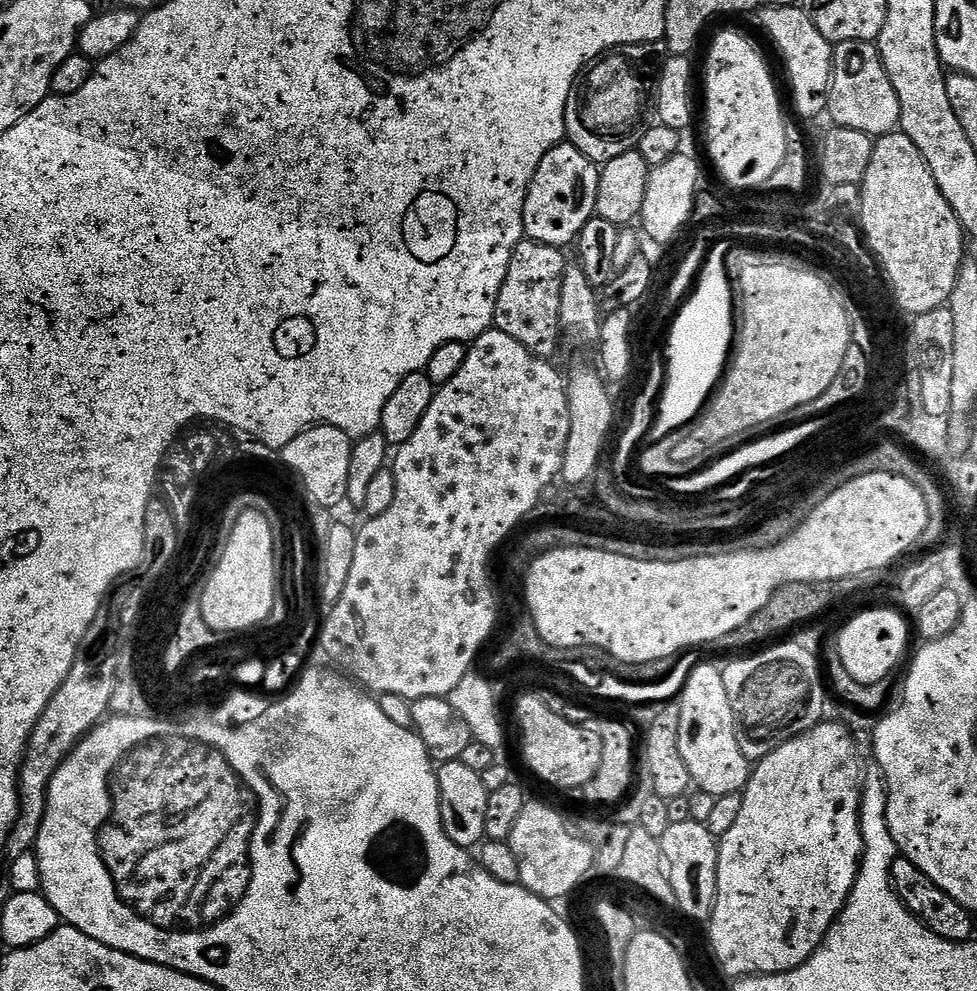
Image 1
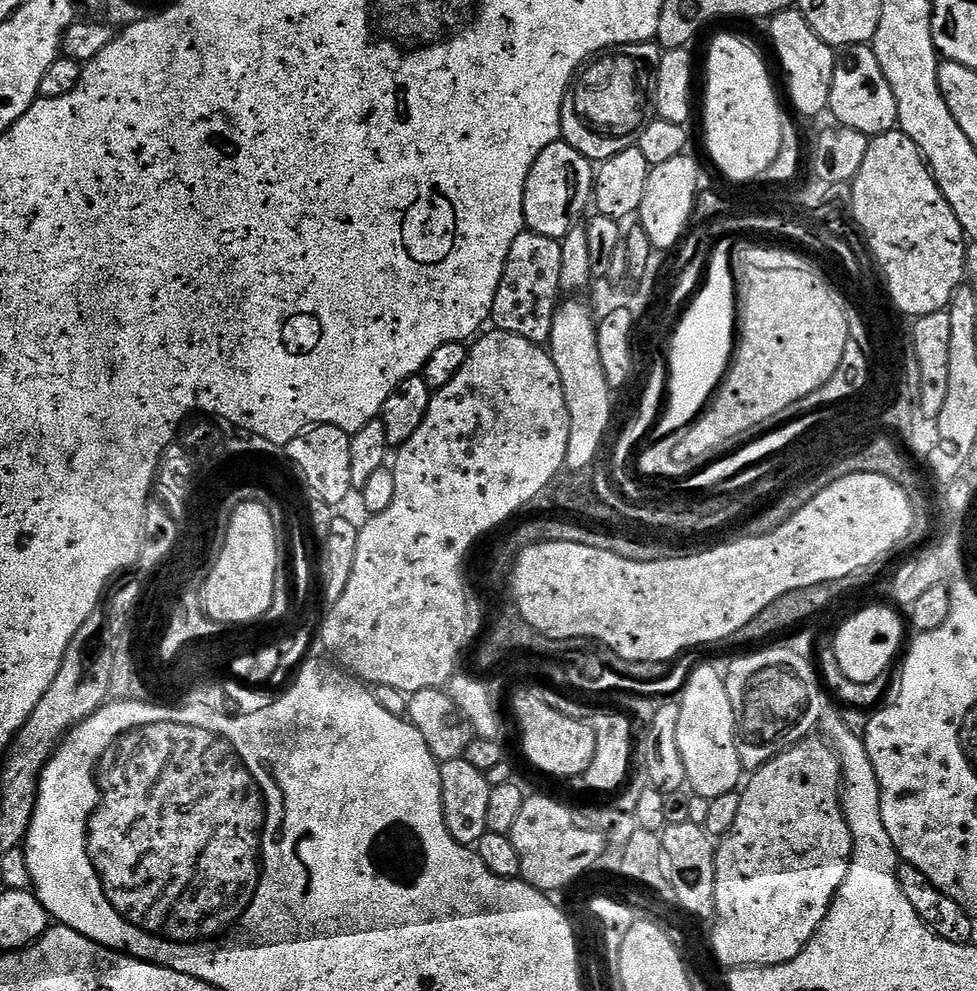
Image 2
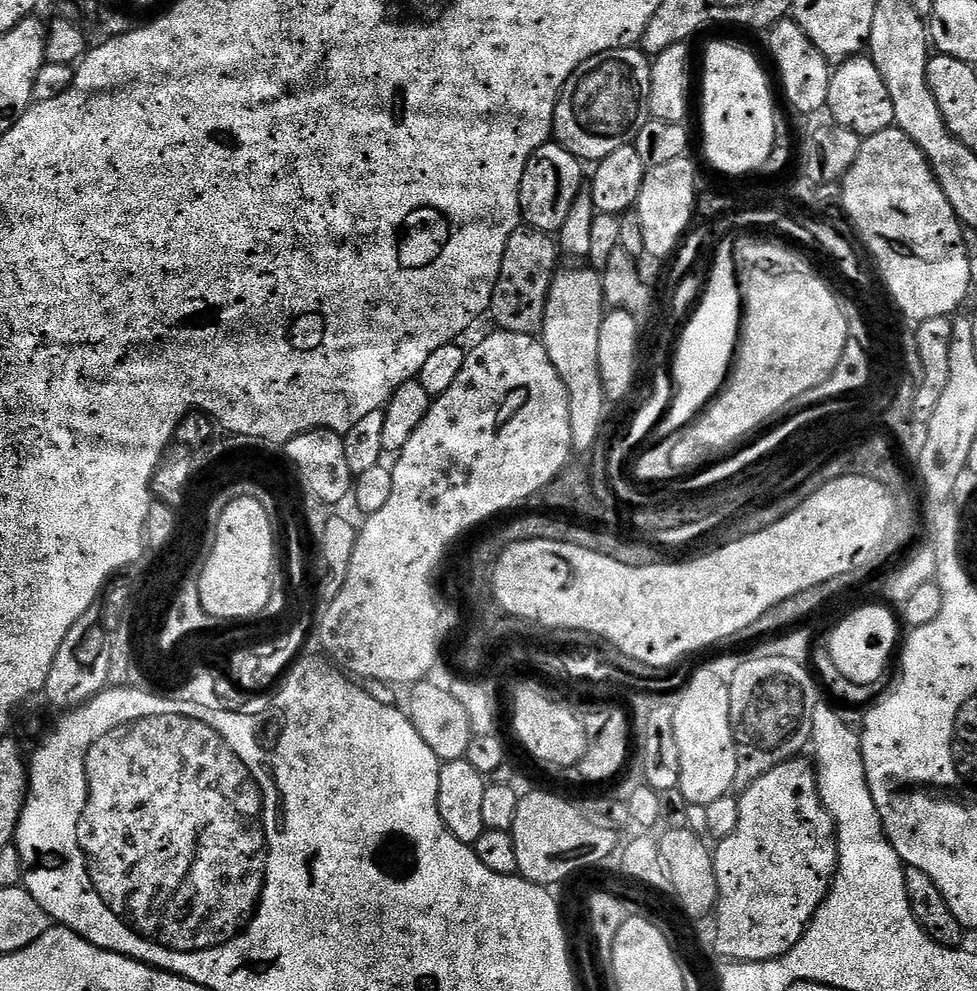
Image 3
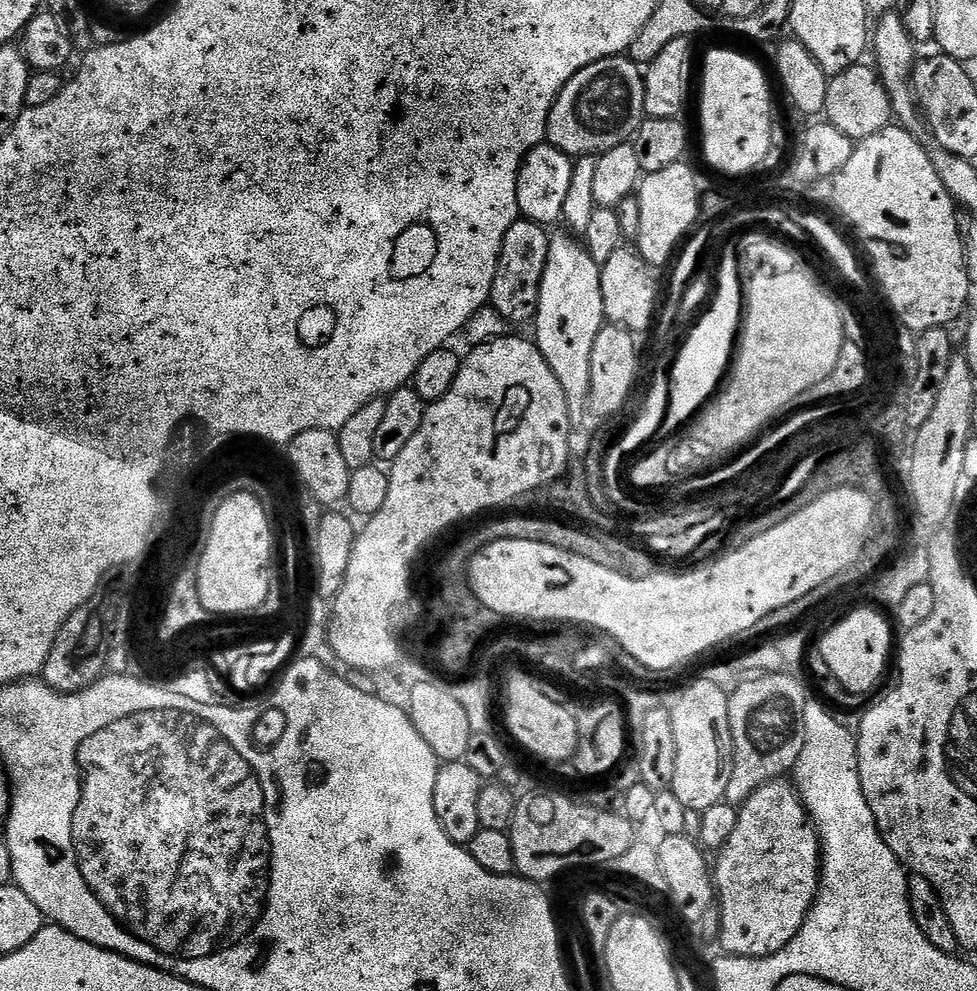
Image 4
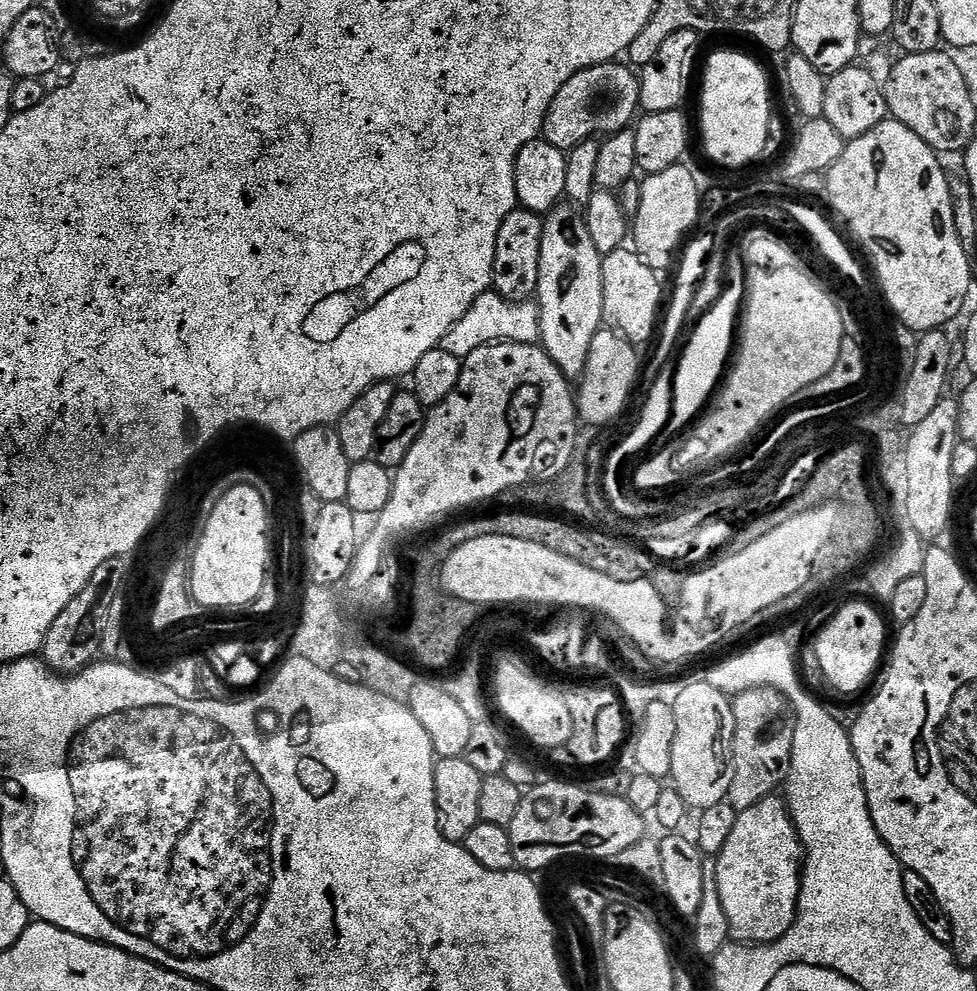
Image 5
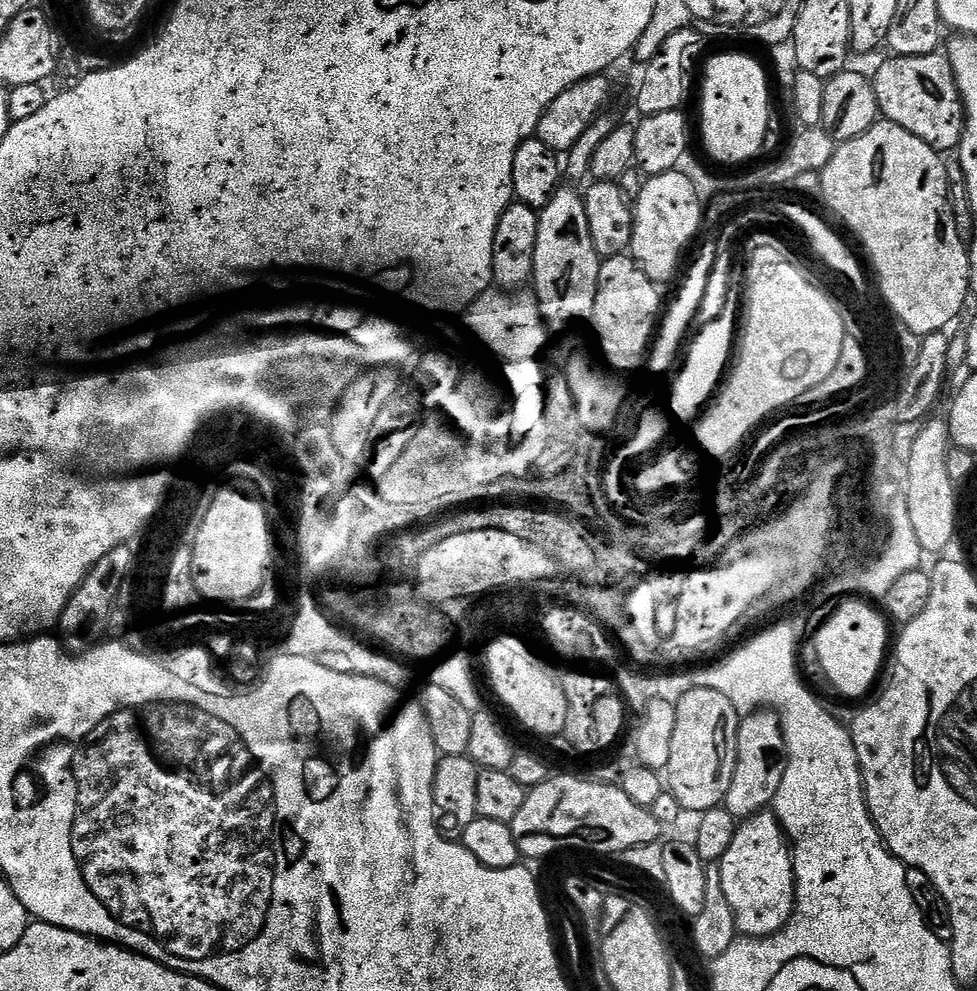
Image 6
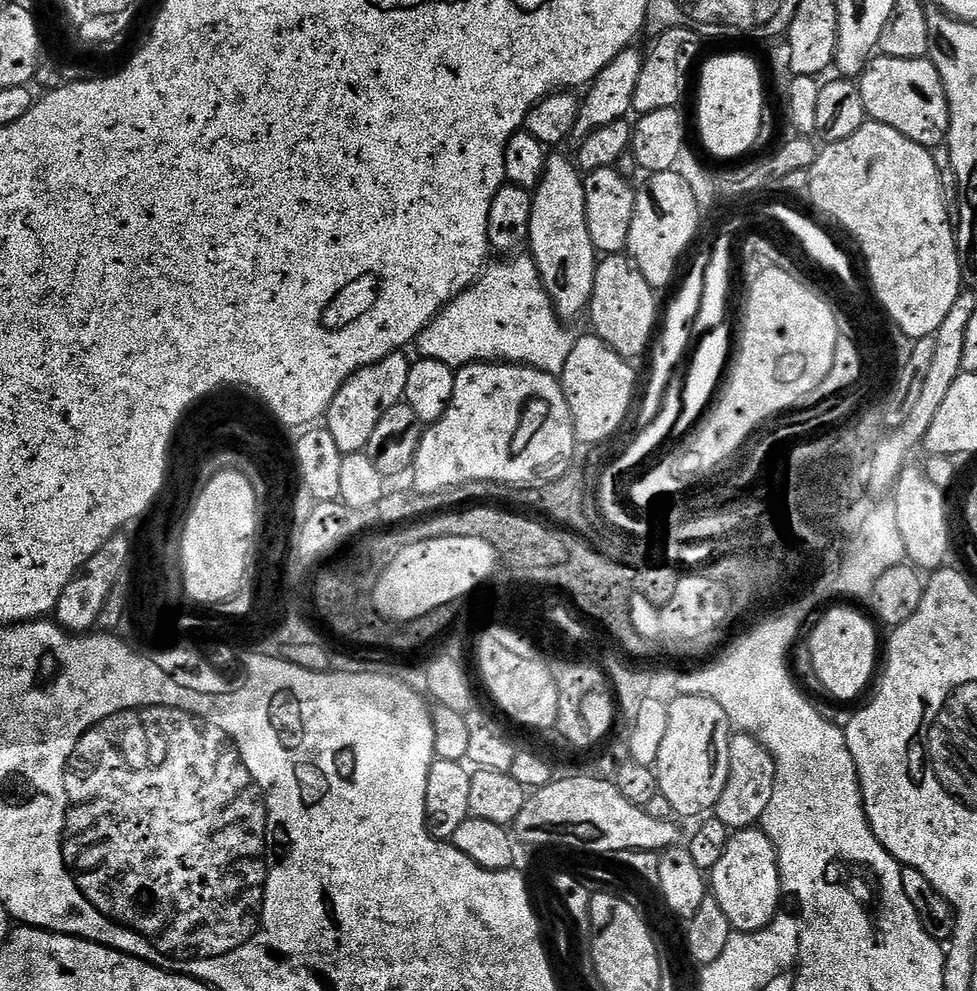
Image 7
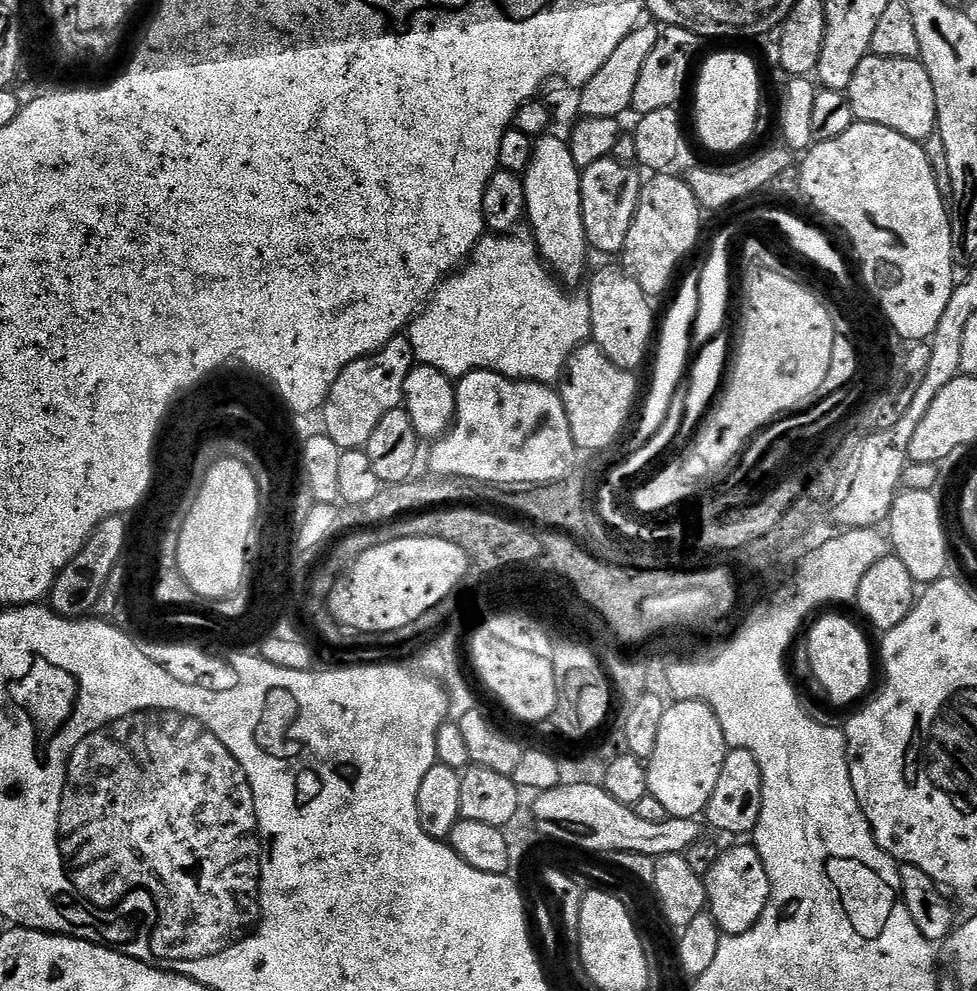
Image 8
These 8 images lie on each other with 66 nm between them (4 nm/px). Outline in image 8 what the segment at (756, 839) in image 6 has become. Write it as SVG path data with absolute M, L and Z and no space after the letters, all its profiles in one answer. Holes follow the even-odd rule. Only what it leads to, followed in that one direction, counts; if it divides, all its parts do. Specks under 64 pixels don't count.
M740 842L737 848L721 851L714 870L703 877L704 888L708 892L707 907L721 931L737 936L750 930L762 918L772 893L770 878L758 850L748 842ZM745 843L745 844L744 844Z

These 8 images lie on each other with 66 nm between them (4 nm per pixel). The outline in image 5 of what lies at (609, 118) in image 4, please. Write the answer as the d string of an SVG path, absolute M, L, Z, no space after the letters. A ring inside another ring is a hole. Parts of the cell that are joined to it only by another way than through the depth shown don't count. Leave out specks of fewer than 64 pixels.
M627 63L590 66L574 74L570 82L556 92L542 125L542 136L550 142L550 146L571 150L582 142L599 137L599 132L621 132L637 119L640 111L640 77Z

